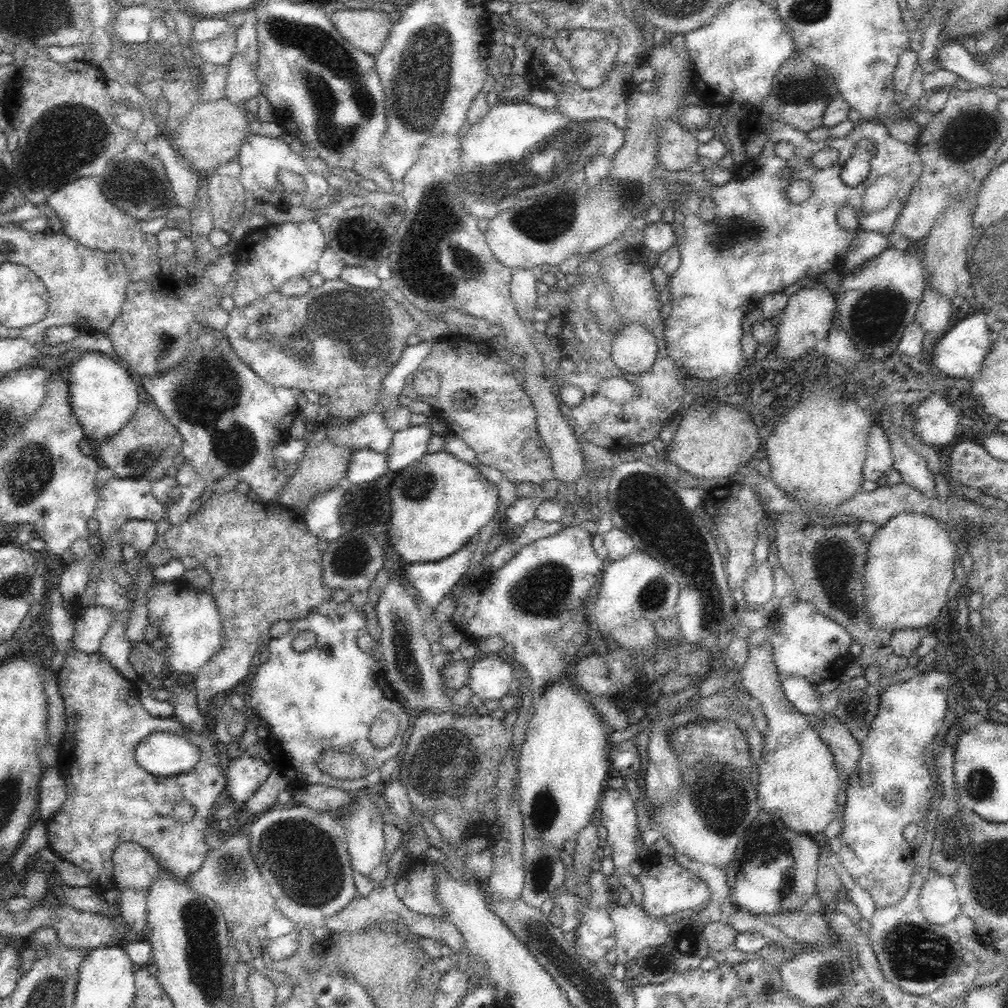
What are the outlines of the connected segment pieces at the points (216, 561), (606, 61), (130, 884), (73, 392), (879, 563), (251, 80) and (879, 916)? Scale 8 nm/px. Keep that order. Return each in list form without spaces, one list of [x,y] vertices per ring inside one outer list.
[[[242,487],[224,494],[214,492],[188,515],[186,522],[178,526],[171,525],[165,532],[165,539],[172,558],[194,556],[212,577],[210,591],[220,613],[223,637],[219,649],[194,675],[198,707],[205,716],[209,711],[208,704],[216,698],[216,694],[232,692],[236,684],[240,684],[240,680],[250,674],[252,658],[259,652],[259,646],[268,636],[272,624],[278,620],[304,618],[304,614],[310,614],[322,602],[330,600],[332,590],[323,581],[323,552],[318,548],[319,538],[308,532],[302,511],[280,506],[275,501],[268,504],[259,500],[248,501]]]
[[[562,29],[552,36],[554,54],[568,62],[579,86],[584,89],[596,88],[607,79],[614,68],[620,43],[618,37],[608,30]]]
[[[120,842],[112,852],[113,880],[121,890],[134,889],[148,892],[154,878],[160,874],[161,866],[138,842]]]
[[[86,351],[80,359],[72,363],[68,386],[73,415],[79,420],[85,435],[92,440],[97,440],[99,443],[122,430],[136,412],[136,408],[138,408],[138,391],[136,391],[138,388],[132,381],[131,374],[116,359],[110,358],[101,352]]]
[[[904,512],[889,518],[888,522],[878,527],[873,539],[868,542],[867,563],[863,572],[866,608],[876,628],[892,632],[889,646],[897,659],[912,659],[912,652],[928,634],[926,626],[940,616],[944,606],[951,604],[946,594],[954,581],[954,560],[960,557],[956,552],[957,546],[950,540],[944,525],[936,518],[915,512]]]
[[[234,54],[234,58],[228,62],[225,86],[225,97],[230,102],[245,107],[247,100],[261,94],[255,70],[243,54]]]
[[[916,904],[916,910],[898,910],[898,908],[894,908],[894,910],[890,910],[890,908],[878,908],[876,907],[874,914],[868,920],[868,925],[864,928],[867,938],[873,947],[873,952],[877,956],[877,960],[880,964],[880,969],[883,971],[885,981],[888,981],[890,984],[898,985],[900,988],[904,989],[906,992],[910,992],[912,994],[930,994],[930,992],[934,992],[936,988],[940,988],[944,982],[948,982],[950,980],[950,976],[960,968],[960,964],[962,964],[962,946],[960,946],[960,936],[958,936],[958,932],[956,930],[948,930],[948,928],[944,928],[943,925],[936,926],[936,924],[928,922],[924,915],[921,913],[921,910],[918,910],[918,904]]]

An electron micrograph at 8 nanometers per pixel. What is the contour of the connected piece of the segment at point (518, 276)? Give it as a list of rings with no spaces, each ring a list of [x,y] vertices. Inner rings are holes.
[[[516,268],[513,270],[510,293],[516,303],[519,316],[532,320],[532,314],[535,311],[538,292],[536,292],[536,276],[532,269]]]

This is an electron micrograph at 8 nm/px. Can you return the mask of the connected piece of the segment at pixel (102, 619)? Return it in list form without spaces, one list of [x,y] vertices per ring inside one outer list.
[[[93,604],[75,618],[72,644],[83,653],[98,653],[104,633],[110,626],[110,612],[107,608]]]

